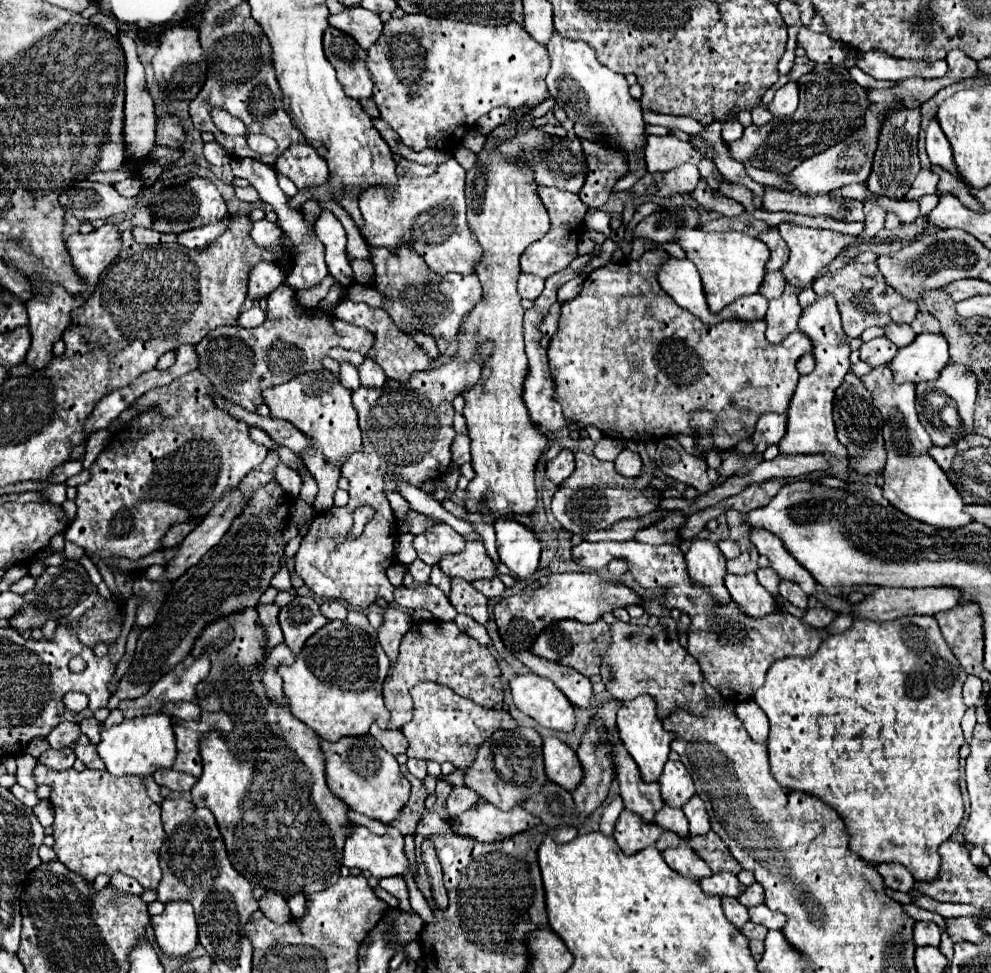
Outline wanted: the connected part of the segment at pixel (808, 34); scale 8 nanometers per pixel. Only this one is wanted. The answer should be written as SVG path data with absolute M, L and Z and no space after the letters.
M806 27L800 29L796 45L800 45L806 51L806 57L814 63L842 65L850 55L850 47L846 47L842 41L834 41L826 33L814 33Z

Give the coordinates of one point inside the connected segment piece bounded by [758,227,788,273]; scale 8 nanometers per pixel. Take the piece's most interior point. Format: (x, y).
(772, 238)

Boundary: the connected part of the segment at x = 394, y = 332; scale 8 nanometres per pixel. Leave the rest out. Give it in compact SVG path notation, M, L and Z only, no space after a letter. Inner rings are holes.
M342 301L342 305L338 305L334 309L334 315L346 323L352 323L352 325L358 325L358 327L364 327L368 329L376 343L374 343L374 349L368 353L368 357L372 357L382 369L384 373L388 375L388 379L394 379L394 381L408 381L408 377L414 373L414 371L426 371L434 359L428 357L428 353L406 333L402 333L392 317L388 317L388 313L384 309L374 309L370 305L364 305L364 303L354 303L354 301Z

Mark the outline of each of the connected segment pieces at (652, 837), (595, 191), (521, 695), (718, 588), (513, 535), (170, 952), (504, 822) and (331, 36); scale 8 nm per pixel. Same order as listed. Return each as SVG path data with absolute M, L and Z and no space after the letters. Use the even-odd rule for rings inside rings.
M624 809L620 813L614 827L614 839L618 841L620 849L624 849L624 853L642 851L648 845L654 845L658 851L678 845L676 833L668 829L660 829L660 825L656 823L644 823L640 815L632 813L630 809Z
M582 141L582 149L588 161L588 177L584 187L580 189L580 199L588 205L598 209L604 205L616 185L628 173L628 163L624 151L610 143L598 141Z
M534 673L516 675L510 681L514 705L536 723L556 731L574 729L574 707L550 681Z
M692 539L686 551L688 573L694 583L708 587L718 601L728 601L730 595L724 587L726 557L710 539Z
M508 519L496 521L494 529L500 561L516 575L516 579L532 579L540 561L540 541L534 531Z
M172 901L162 915L150 919L154 937L168 957L184 957L198 945L198 925L188 901Z
M488 801L476 803L472 809L464 811L460 817L450 819L450 825L456 829L456 833L468 835L484 843L512 837L538 823L540 821L534 815L524 813L520 805L512 807L510 811L502 811Z
M328 27L324 33L324 53L334 65L336 77L348 97L356 101L372 99L374 81L366 67L366 51L348 33Z

